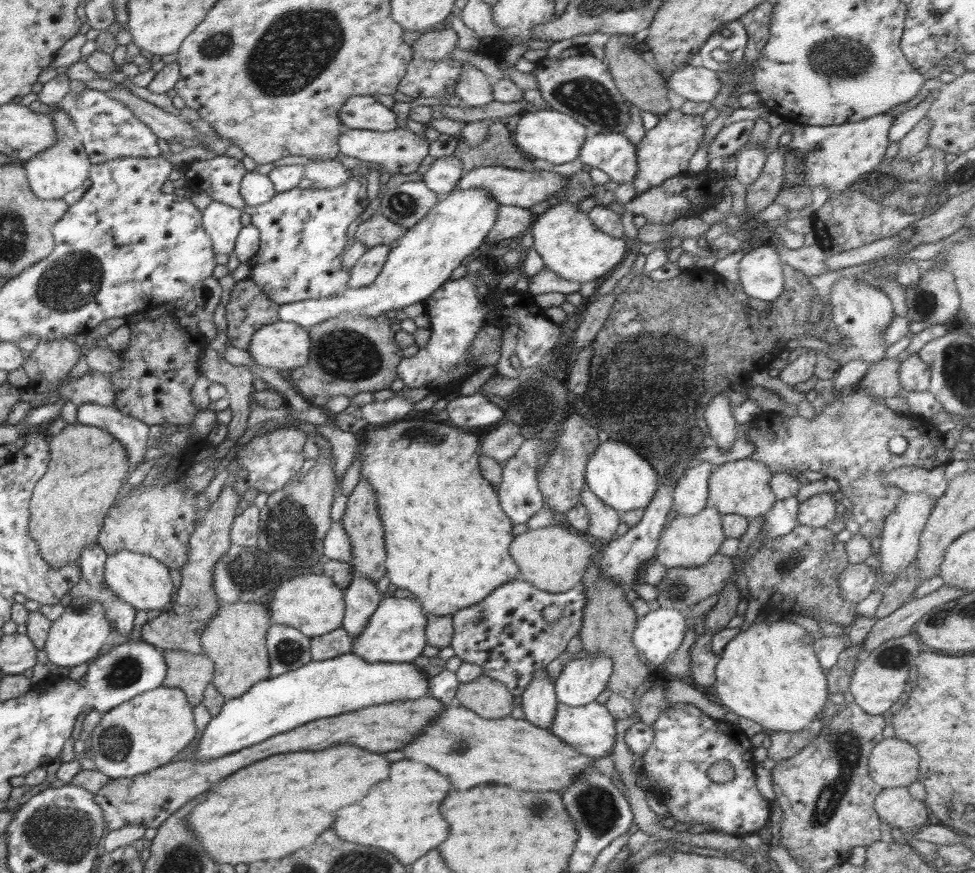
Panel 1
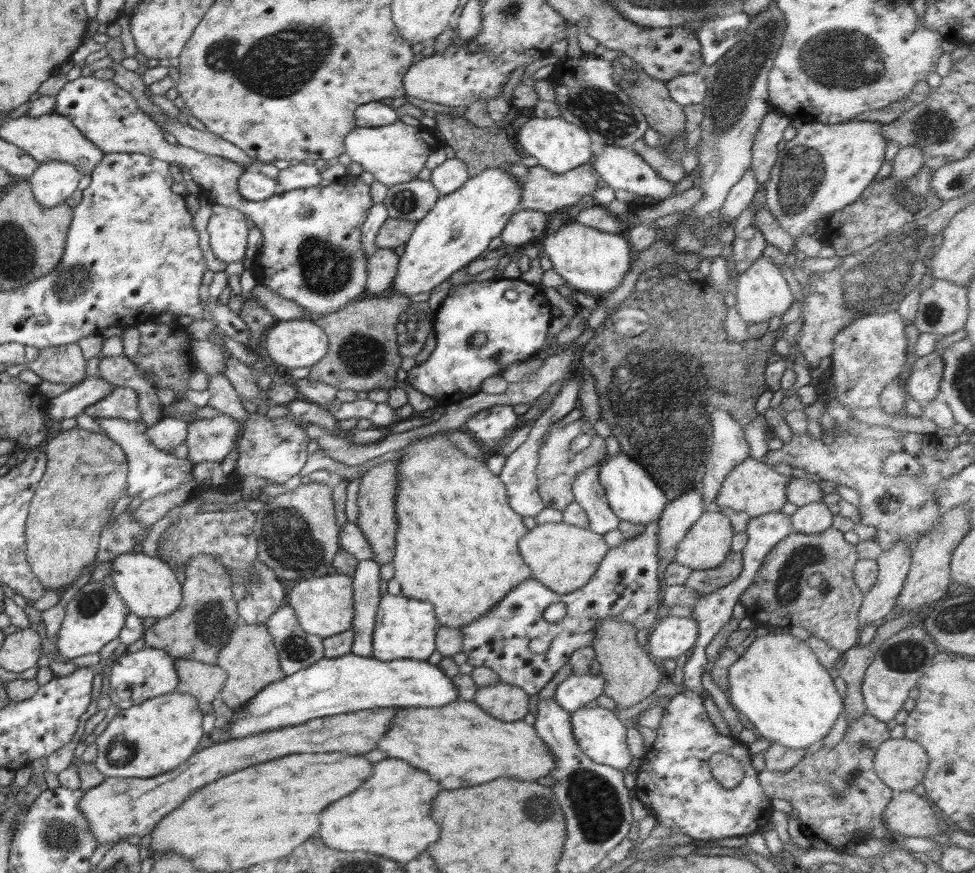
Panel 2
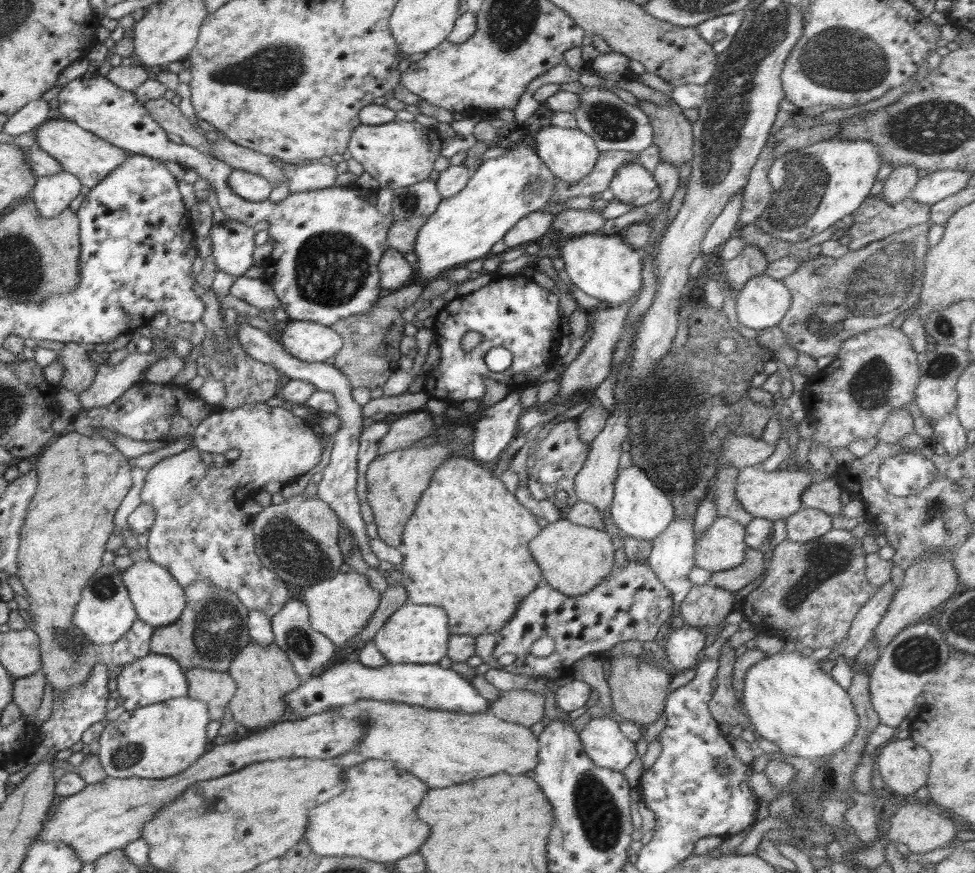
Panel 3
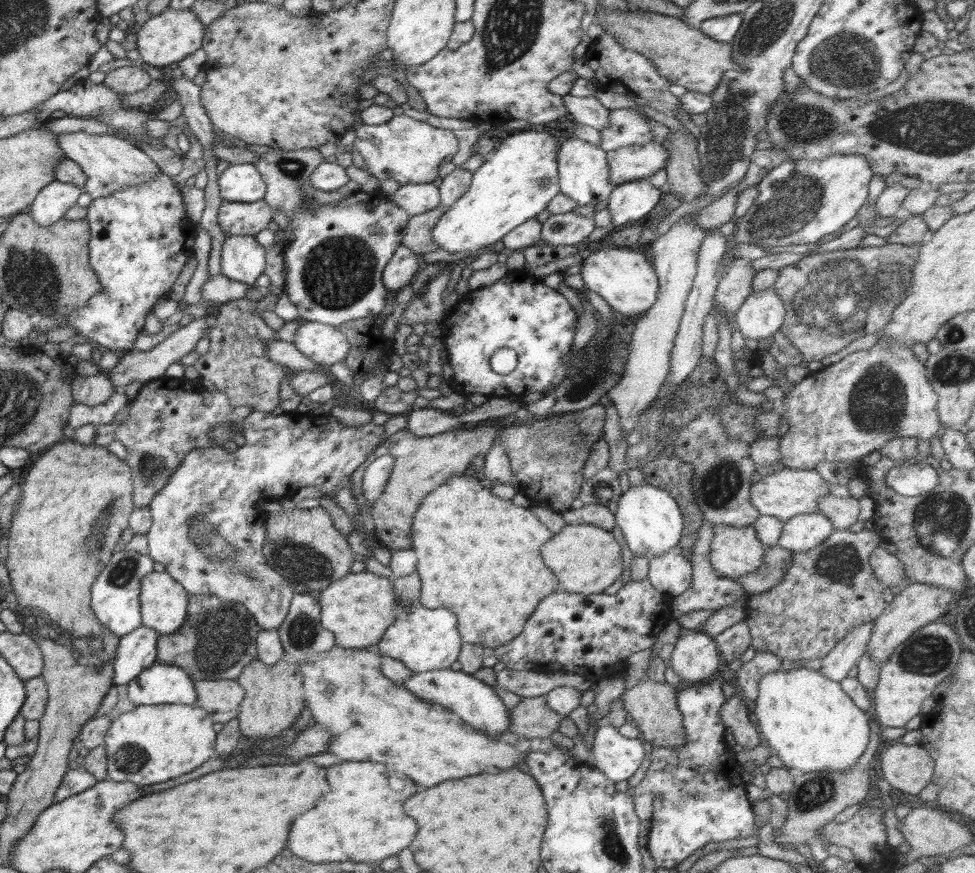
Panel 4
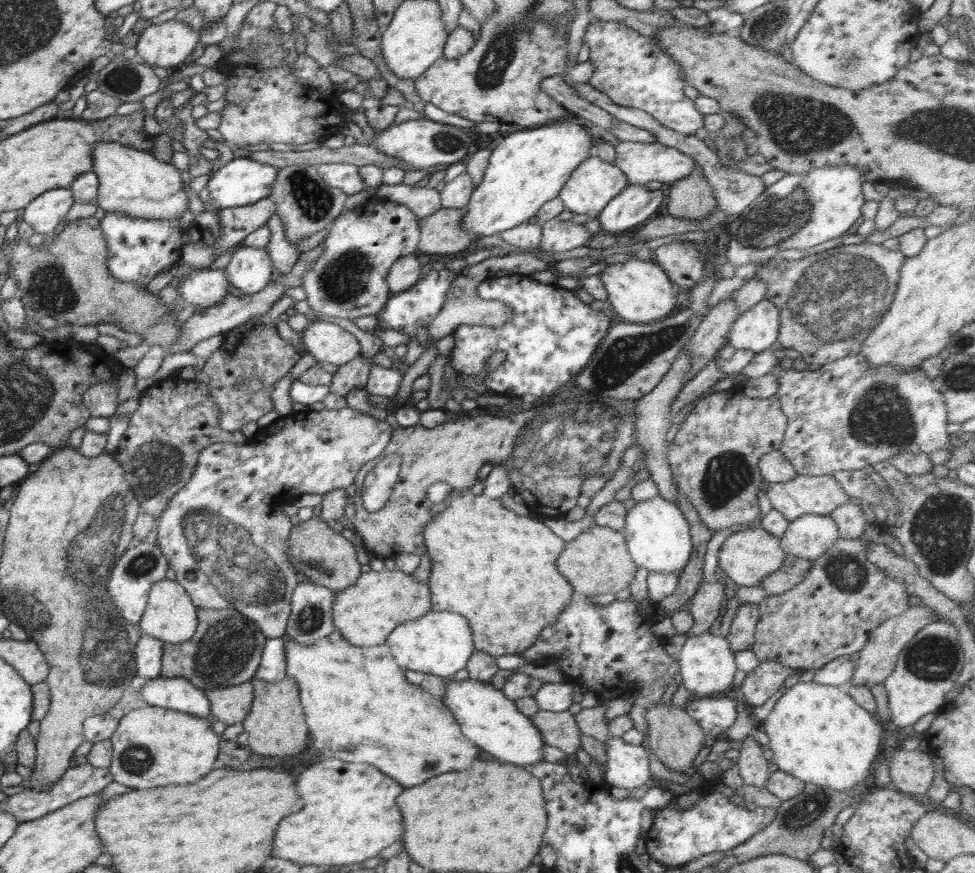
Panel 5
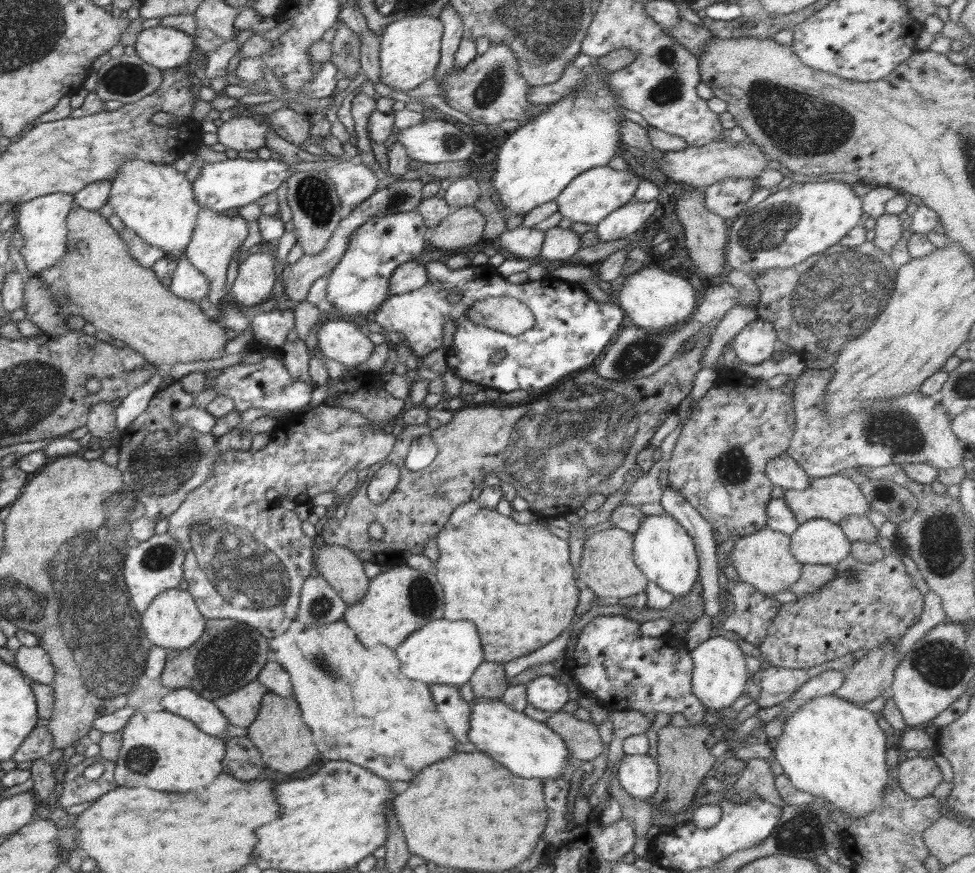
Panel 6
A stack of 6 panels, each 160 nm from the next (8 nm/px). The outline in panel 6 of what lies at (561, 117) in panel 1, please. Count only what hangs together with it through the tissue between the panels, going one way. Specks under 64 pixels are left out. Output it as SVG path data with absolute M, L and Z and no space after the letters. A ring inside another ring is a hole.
M597 166L576 176L570 185L555 198L558 212L563 218L569 218L582 224L597 225L610 212L634 199L637 187L641 184L638 176L629 170L613 170L606 166Z

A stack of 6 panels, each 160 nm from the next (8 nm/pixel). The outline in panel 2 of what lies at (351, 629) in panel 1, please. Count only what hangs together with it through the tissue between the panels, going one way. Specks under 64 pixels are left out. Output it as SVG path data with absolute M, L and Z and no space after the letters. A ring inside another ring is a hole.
M362 560L356 567L354 580L355 613L351 629L354 631L351 653L372 658L373 630L384 584L380 578L380 565Z

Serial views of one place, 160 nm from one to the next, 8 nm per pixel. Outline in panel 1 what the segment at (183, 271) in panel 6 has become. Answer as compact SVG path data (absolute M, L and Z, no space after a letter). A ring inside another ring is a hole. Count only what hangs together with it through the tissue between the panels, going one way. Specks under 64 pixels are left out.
M455 189L443 196L405 236L398 239L398 246L391 248L388 258L376 280L364 288L346 288L328 298L301 300L279 305L279 321L312 327L338 314L349 312L352 316L378 317L381 312L402 310L416 302L428 299L460 266L466 256L471 256L484 242L486 235L497 221L501 204L486 189Z

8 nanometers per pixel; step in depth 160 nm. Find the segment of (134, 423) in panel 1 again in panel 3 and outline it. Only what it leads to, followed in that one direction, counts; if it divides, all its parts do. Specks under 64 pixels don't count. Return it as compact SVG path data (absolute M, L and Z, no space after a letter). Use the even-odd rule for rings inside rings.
M280 402L252 403L234 410L221 411L220 422L220 409L209 414L204 422L216 422L214 428L222 424L220 432L230 434L230 446L238 448L240 456L237 460L226 461L223 467L216 469L203 463L200 450L194 446L166 457L150 467L140 492L141 502L153 506L155 510L155 520L148 532L146 552L148 558L158 566L166 568L182 588L204 580L220 590L236 594L249 610L259 610L272 618L282 610L286 601L290 600L287 584L280 580L275 572L264 567L258 559L253 534L253 516L244 513L242 506L254 494L263 490L268 482L281 482L285 486L312 470L322 456L322 443L314 435L310 424L294 416L292 411L281 407Z

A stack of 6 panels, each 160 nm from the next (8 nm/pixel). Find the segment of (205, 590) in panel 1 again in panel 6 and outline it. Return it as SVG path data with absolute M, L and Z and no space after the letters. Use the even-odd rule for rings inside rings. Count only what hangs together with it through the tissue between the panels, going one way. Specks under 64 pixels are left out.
M205 619L206 628L204 634L192 646L186 650L167 650L166 667L159 681L168 689L186 687L197 692L202 698L216 700L218 697L236 692L249 682L257 679L258 673L264 668L270 659L269 639L262 636L258 630L249 624L234 619Z

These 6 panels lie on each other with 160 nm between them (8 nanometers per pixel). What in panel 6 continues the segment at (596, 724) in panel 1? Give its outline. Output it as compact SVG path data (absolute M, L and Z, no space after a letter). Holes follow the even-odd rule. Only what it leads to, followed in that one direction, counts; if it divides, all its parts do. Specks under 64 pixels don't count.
M623 755L616 777L632 798L652 803L659 785L659 764L650 755Z

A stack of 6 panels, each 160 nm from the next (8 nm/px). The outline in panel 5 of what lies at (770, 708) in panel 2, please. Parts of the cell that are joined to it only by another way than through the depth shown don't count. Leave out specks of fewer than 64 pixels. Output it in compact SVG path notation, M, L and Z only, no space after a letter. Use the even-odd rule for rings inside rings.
M814 680L790 686L760 727L770 739L772 762L780 770L802 782L840 792L858 787L864 791L868 789L866 776L881 748L881 720L877 714L856 704L839 687Z

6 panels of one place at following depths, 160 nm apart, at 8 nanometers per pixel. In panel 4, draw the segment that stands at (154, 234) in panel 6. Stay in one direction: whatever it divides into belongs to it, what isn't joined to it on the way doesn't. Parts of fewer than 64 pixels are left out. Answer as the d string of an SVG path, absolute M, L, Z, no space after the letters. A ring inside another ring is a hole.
M69 132L59 134L57 143L68 159L62 159L56 167L56 181L74 184L88 192L93 199L108 196L126 186L152 182L162 174L158 165L136 144L116 135Z

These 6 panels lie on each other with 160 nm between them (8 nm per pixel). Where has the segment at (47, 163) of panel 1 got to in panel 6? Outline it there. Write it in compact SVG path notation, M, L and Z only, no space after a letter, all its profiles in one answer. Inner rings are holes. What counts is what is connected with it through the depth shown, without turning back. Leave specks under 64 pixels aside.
M55 192L37 196L28 202L24 201L16 207L16 226L14 227L24 238L24 247L20 254L27 265L28 270L38 274L42 269L57 263L67 247L67 216L72 209L73 194Z

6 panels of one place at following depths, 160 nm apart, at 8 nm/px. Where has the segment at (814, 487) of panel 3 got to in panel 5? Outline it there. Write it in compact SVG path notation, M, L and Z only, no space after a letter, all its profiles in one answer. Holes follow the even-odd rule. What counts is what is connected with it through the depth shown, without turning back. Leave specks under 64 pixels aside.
M846 503L837 506L829 515L838 527L840 538L860 538L867 528L867 516L861 506L855 503Z

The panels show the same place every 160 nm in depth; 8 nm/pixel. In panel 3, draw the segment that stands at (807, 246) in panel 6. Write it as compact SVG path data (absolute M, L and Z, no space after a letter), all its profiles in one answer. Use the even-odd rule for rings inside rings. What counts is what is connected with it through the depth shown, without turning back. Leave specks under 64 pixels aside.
M828 139L777 156L768 170L772 195L755 225L771 237L800 242L852 214L870 195L881 160L873 142Z

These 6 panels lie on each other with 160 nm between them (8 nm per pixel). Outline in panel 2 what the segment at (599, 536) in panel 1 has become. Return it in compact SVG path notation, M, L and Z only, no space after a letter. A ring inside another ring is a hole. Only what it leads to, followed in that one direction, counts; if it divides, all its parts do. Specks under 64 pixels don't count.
M605 456L594 466L585 468L573 482L574 500L584 509L589 519L590 528L598 535L618 529L620 520L608 504L605 488L599 481L599 468L610 456Z

